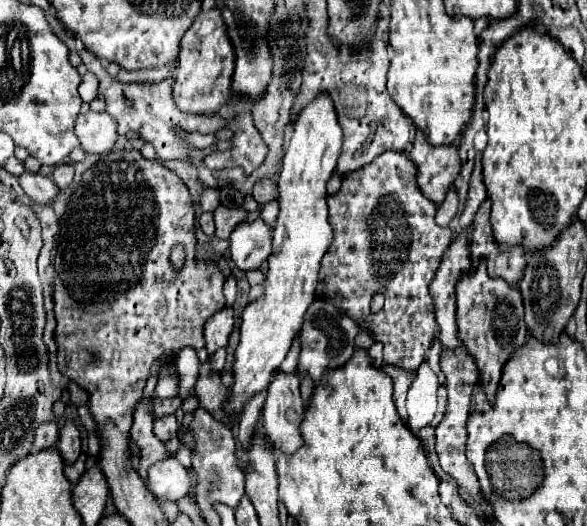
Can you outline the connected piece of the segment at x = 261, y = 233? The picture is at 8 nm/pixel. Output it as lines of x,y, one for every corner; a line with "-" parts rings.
260,218
252,222
242,222
230,236
230,258
242,272
260,268
270,256
270,252
272,230

